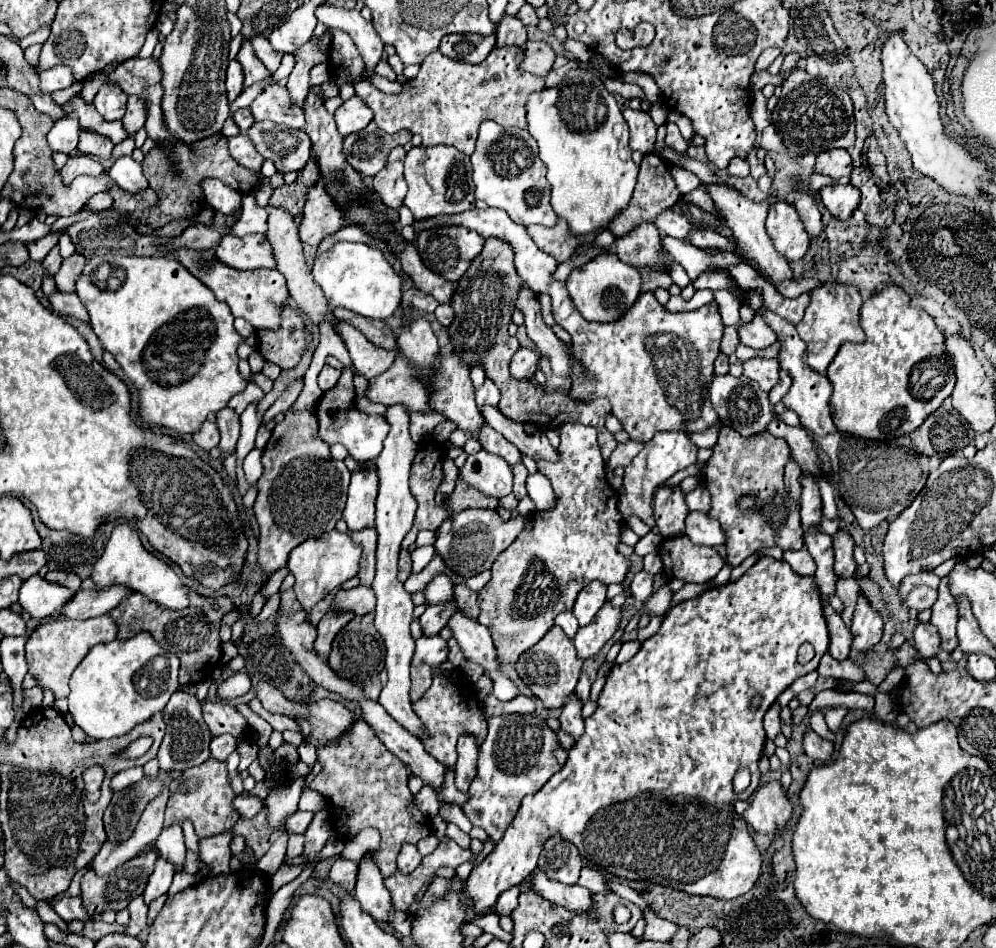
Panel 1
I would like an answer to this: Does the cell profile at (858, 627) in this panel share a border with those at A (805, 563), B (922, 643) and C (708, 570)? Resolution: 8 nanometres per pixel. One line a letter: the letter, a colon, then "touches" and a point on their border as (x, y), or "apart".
A: apart
B: apart
C: apart

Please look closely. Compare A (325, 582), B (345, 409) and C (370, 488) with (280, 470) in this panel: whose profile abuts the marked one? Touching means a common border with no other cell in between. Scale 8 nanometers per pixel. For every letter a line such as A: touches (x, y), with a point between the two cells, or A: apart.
A: touches (304, 541)
B: touches (317, 430)
C: touches (347, 495)

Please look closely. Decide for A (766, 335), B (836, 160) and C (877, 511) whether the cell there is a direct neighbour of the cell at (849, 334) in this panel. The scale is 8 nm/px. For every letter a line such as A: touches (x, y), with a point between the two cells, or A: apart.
A: apart
B: apart
C: touches (805, 352)

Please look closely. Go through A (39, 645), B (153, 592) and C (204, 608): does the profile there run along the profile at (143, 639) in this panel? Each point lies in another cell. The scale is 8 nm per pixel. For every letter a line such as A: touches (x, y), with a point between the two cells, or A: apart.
A: touches (82, 660)
B: apart
C: touches (160, 647)

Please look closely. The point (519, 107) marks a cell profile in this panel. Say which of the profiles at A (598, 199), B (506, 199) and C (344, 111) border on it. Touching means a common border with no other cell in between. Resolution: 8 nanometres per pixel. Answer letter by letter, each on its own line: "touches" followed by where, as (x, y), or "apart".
A: touches (526, 106)
B: touches (496, 123)
C: touches (366, 105)

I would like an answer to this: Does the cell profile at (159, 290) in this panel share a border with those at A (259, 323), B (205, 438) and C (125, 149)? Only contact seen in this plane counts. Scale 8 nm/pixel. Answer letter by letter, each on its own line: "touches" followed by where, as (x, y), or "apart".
A: touches (204, 285)
B: touches (200, 428)
C: apart

